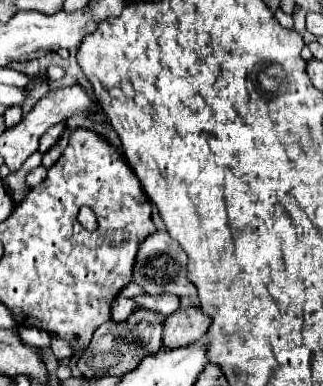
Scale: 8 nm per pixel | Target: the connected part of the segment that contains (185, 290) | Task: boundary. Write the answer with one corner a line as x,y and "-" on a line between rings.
155,231
151,233
137,249
135,265
133,265
133,283
143,287
145,293
157,295
157,293
173,293
173,295
193,295
195,297
195,285
187,281
187,255
175,241
171,241
167,231

